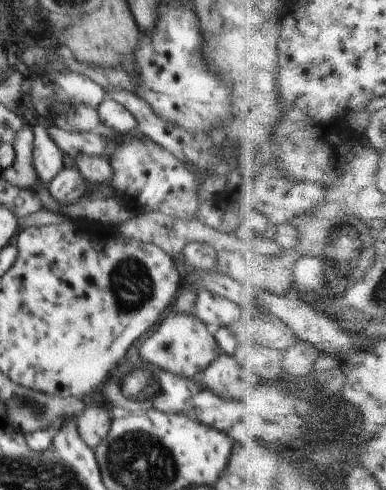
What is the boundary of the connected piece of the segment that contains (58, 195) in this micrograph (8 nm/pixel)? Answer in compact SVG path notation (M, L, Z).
M75 166L72 168L63 168L50 181L48 193L59 205L75 204L78 202L78 199L81 199L88 193L84 180Z

